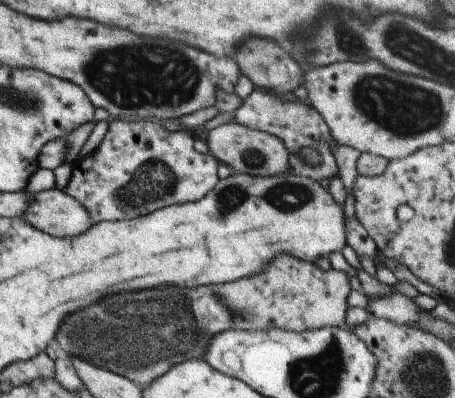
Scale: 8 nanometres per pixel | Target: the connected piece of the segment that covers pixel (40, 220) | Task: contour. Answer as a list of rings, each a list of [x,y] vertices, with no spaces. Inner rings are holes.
[[[52,188],[40,193],[21,192],[28,197],[30,203],[18,219],[46,235],[76,237],[92,225],[86,209],[63,190]]]

